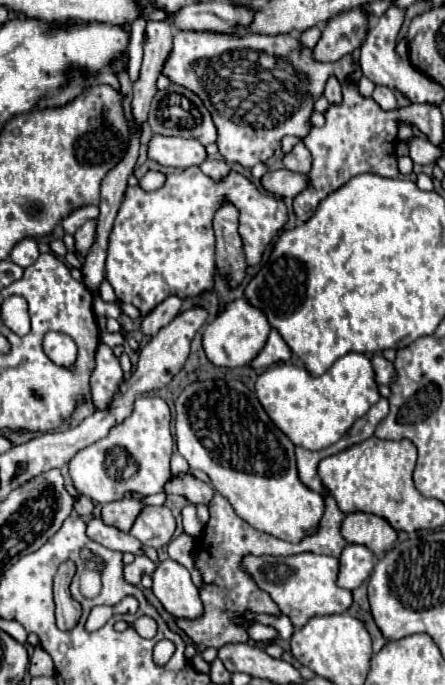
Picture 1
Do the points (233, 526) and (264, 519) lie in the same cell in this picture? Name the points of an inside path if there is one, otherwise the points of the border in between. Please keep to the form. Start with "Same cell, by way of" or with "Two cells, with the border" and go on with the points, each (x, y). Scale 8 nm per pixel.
Two cells, with the border (227, 500), (235, 510), (235, 513), (249, 523), (251, 527), (283, 540)

